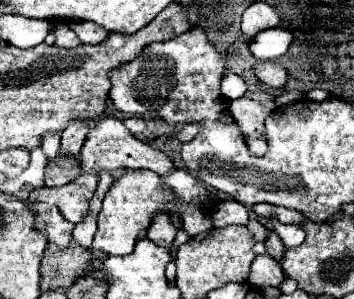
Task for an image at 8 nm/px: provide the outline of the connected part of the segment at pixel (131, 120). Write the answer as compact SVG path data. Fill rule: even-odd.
M128 117L128 119L124 119L124 125L128 127L128 131L132 135L140 135L146 129L146 121L140 117Z

